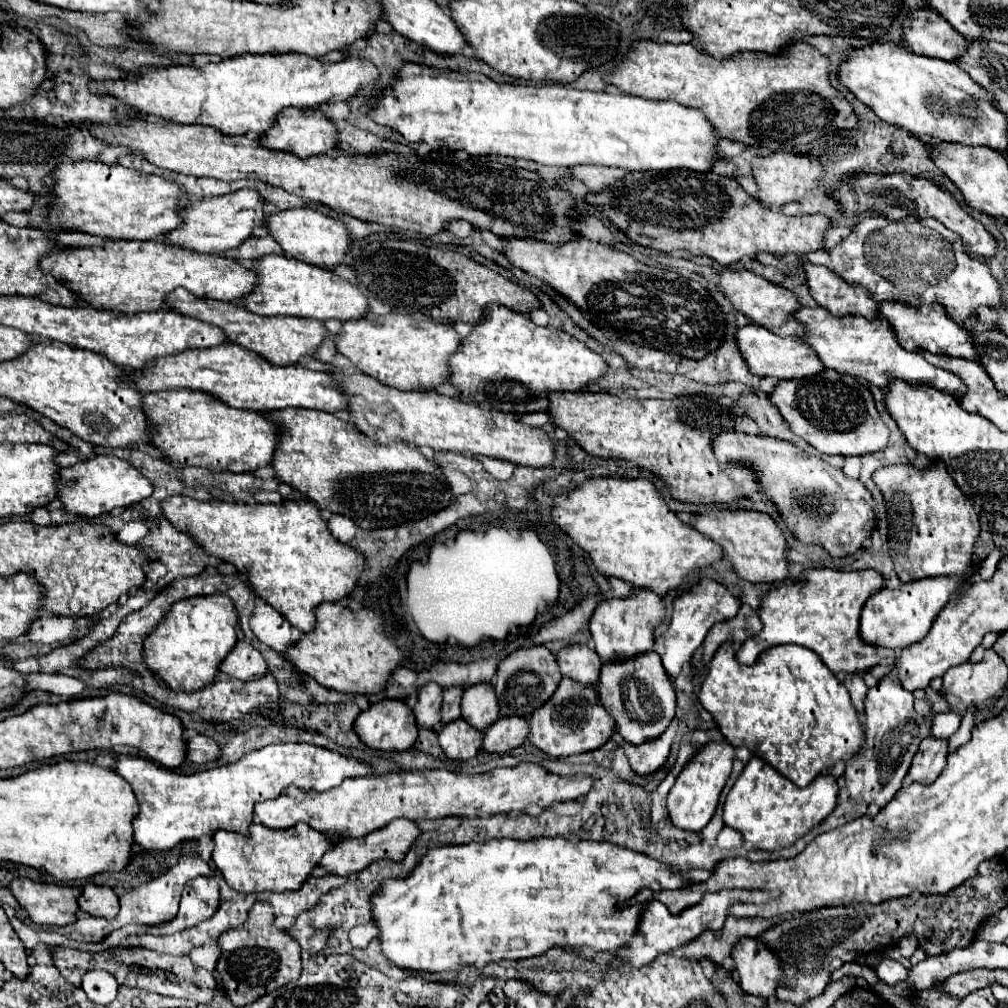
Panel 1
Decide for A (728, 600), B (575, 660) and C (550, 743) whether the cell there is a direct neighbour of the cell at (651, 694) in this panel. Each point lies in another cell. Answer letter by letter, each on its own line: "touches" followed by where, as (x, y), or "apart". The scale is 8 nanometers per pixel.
A: touches (665, 669)
B: touches (599, 673)
C: touches (605, 708)

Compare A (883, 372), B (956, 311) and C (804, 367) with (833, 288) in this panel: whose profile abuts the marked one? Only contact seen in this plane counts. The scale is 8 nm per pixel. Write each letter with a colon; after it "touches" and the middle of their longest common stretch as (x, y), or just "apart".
A: touches (847, 315)
B: touches (853, 285)
C: apart

